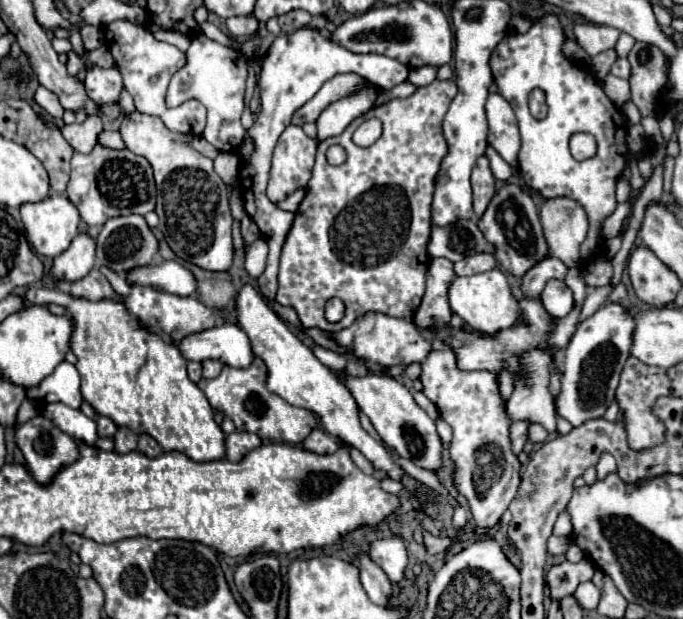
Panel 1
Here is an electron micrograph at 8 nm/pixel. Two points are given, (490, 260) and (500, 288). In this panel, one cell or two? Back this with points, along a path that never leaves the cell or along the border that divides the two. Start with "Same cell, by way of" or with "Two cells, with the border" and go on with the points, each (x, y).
Two cells, with the border (455, 276), (465, 277), (470, 275), (477, 275), (478, 273), (485, 273), (486, 271), (491, 271), (492, 269), (495, 269), (498, 266)

